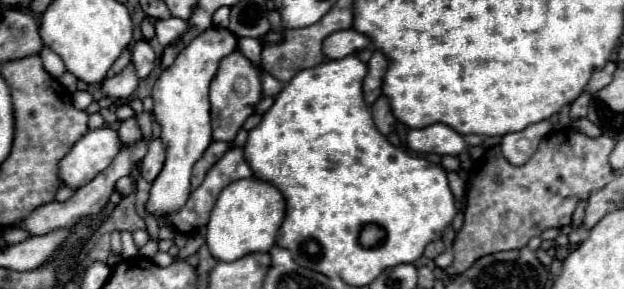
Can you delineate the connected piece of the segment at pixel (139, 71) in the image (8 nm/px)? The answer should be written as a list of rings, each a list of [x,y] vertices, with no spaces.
[[[138,41],[132,49],[132,63],[134,63],[134,69],[136,69],[136,75],[140,79],[148,77],[148,73],[154,69],[156,65],[156,55],[152,51],[152,47],[148,45],[148,41]]]

